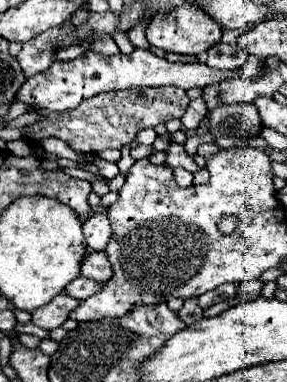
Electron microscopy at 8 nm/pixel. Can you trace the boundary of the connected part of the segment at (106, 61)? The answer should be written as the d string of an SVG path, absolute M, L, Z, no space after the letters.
M135 49L131 55L117 53L111 57L105 57L95 51L87 51L77 59L53 63L45 73L39 73L27 79L17 93L17 101L25 101L33 109L43 107L49 111L67 111L67 109L75 109L85 99L91 99L95 95L109 93L109 91L137 89L137 87L163 87L163 85L173 85L187 91L191 87L203 89L205 85L213 85L215 81L223 81L223 79L253 77L261 73L265 73L265 67L263 67L263 59L259 57L247 57L247 63L239 71L223 71L223 69L207 67L205 63L169 63L167 59L161 59L155 53L145 49Z

